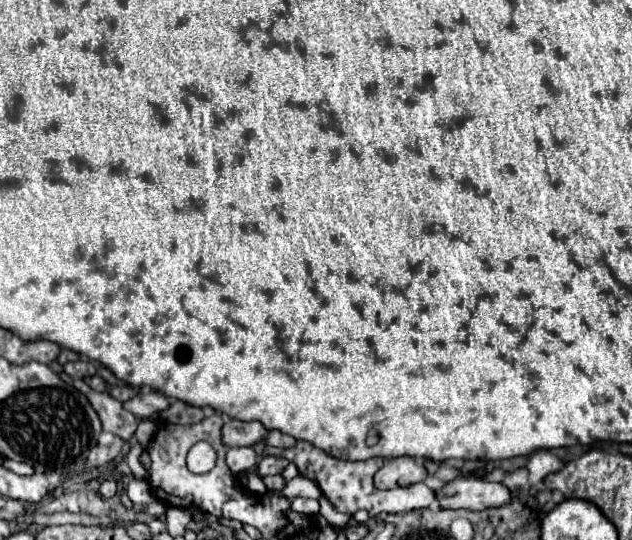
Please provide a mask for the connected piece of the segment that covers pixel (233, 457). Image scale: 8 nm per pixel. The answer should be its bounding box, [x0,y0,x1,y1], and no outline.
[226,447,258,473]

